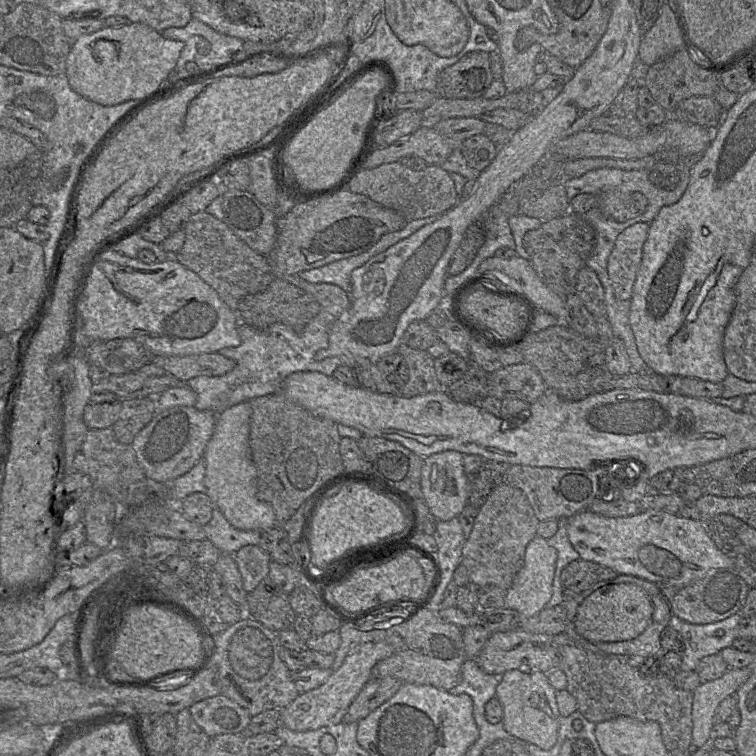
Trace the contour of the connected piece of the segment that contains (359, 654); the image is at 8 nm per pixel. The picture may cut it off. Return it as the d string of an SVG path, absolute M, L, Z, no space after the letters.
M365 643L355 647L345 657L342 665L337 670L331 671L322 685L300 693L291 704L280 710L279 724L292 731L306 732L343 722L351 703L372 678L373 667L392 654L393 647L387 643Z

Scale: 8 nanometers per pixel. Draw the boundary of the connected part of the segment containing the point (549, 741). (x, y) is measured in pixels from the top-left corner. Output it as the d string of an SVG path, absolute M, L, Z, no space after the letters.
M509 670L496 687L495 697L503 708L502 723L505 730L542 750L551 749L557 742L560 712L556 702L556 690L548 681L547 674L540 671Z

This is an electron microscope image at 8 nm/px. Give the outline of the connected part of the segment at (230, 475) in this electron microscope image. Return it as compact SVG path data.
M245 401L218 413L204 452L207 495L226 520L243 531L270 529L278 524L272 506L257 497L257 473L249 447L251 411L249 401Z

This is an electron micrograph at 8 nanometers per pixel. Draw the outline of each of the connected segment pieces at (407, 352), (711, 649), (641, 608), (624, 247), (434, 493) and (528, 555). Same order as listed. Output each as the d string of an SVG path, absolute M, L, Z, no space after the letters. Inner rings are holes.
M401 343L397 352L408 366L408 380L401 390L403 397L413 397L440 389L434 368L434 358L427 352Z
M736 613L724 620L709 624L691 624L676 621L685 645L682 653L682 671L695 671L699 661L731 647L738 638L738 625L743 615Z
M620 583L604 586L574 609L574 625L579 635L592 643L619 642L636 638L652 622L653 604L638 585Z
M636 223L616 238L608 258L607 273L618 300L630 300L650 224Z
M444 451L424 458L421 474L421 489L431 514L438 521L457 518L467 506L467 478L463 467L464 454Z
M535 536L526 547L523 566L506 591L505 607L517 611L525 619L541 612L552 597L556 562L556 549L550 546L546 539Z

